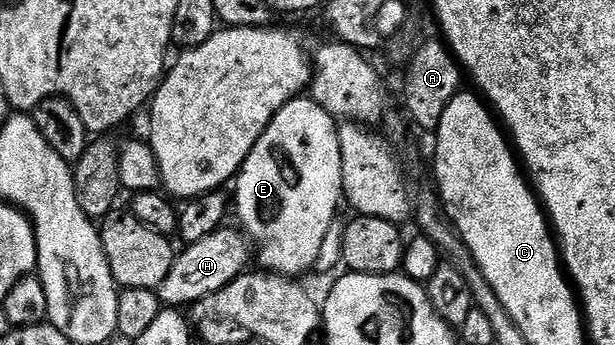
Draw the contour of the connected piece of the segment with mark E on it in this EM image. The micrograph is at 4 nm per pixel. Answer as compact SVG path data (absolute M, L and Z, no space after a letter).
M300 95L295 100L290 101L285 107L281 107L281 111L277 111L277 115L269 123L267 130L261 135L261 139L257 139L257 143L253 147L253 151L249 151L249 155L245 159L245 163L237 176L234 178L235 185L235 201L233 197L233 213L239 216L238 224L241 226L242 232L259 248L259 261L264 270L272 273L280 274L284 277L292 279L298 278L298 273L314 270L317 263L317 255L321 251L321 243L325 243L325 235L329 235L331 226L336 224L337 217L335 212L339 209L339 201L344 200L343 195L343 176L341 175L341 143L339 142L339 125L336 118L330 117L329 114L320 107L316 101L312 101L310 96Z

